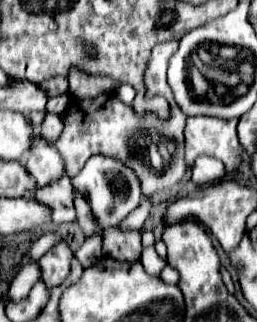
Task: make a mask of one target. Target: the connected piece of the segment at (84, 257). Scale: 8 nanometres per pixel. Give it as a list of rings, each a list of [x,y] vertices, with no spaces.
[[[102,231],[86,239],[84,245],[76,251],[76,257],[82,263],[82,267],[90,267],[98,257],[102,257]]]

